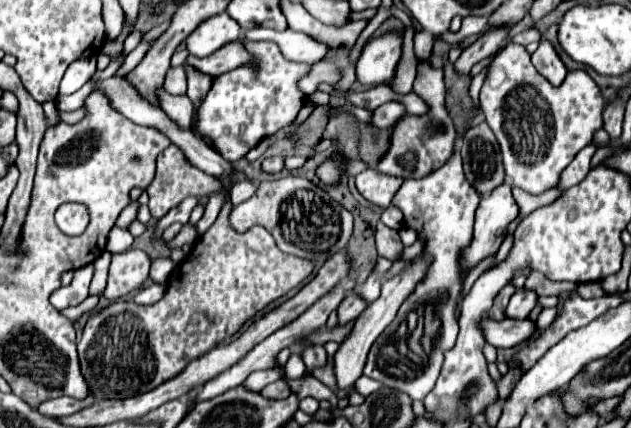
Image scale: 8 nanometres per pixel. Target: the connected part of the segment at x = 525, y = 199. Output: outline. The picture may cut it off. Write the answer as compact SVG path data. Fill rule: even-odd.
M512 186L512 194L514 194L516 204L520 206L520 216L509 224L508 233L514 231L518 226L518 222L520 222L524 216L528 216L532 210L536 210L536 208L540 208L540 206L546 206L546 204L552 204L552 202L558 198L558 190L550 190L550 192L544 192L544 194L540 194L540 196L532 196L532 194L526 194L526 192L522 192L522 190L514 188L514 186Z

